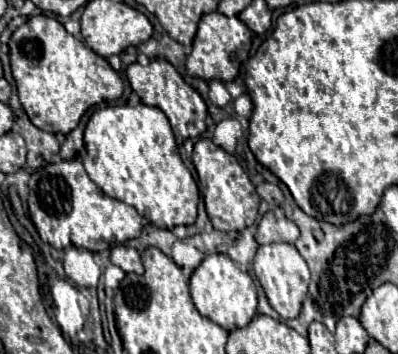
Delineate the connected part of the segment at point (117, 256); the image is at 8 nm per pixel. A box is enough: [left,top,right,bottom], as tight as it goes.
[110,244,144,274]

